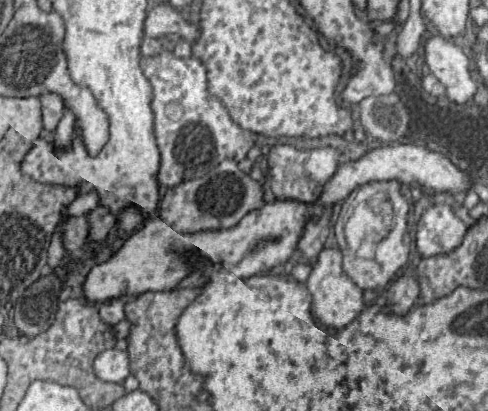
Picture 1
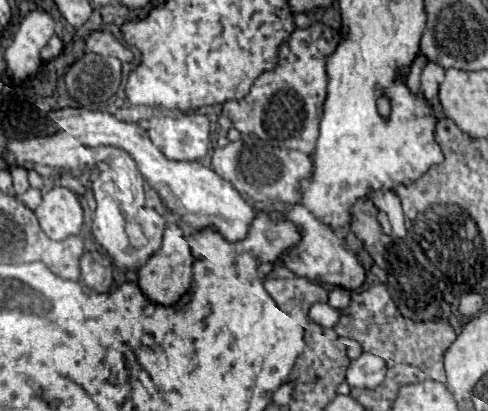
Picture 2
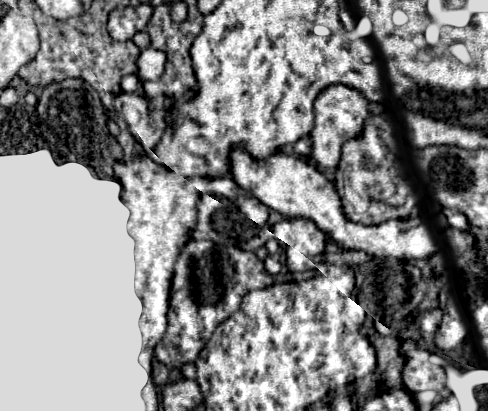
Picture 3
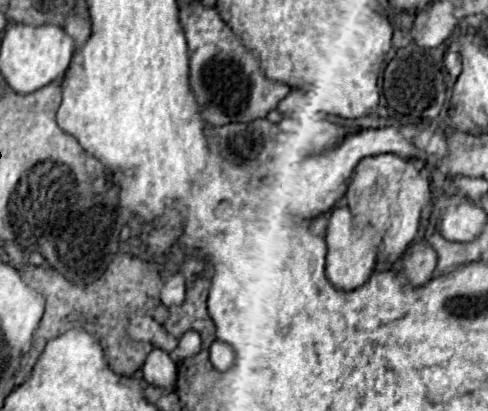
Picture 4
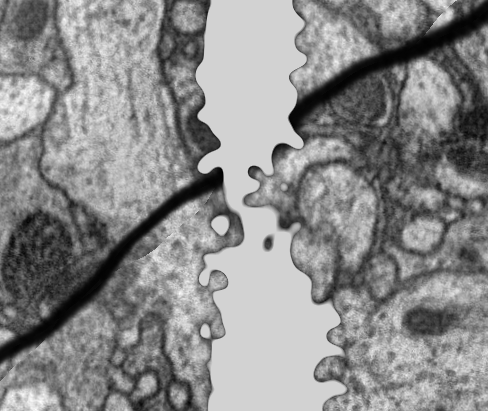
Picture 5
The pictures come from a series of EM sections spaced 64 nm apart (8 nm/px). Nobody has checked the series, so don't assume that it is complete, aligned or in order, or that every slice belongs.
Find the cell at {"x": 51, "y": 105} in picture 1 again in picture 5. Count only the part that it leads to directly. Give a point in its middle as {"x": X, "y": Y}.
{"x": 56, "y": 72}

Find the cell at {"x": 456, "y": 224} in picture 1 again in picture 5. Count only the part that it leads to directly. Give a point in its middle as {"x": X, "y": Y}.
{"x": 422, "y": 236}

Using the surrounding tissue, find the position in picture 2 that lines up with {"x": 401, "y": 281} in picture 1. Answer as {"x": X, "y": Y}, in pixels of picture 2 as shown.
{"x": 100, "y": 260}

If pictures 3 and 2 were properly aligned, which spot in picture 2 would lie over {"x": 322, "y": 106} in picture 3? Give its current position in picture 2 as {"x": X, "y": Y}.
{"x": 179, "y": 281}

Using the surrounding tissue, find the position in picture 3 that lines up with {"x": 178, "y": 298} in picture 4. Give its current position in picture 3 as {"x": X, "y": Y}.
{"x": 160, "y": 53}

